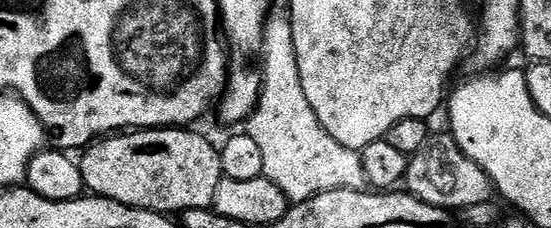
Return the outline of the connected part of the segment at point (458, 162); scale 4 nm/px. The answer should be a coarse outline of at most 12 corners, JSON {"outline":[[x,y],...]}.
{"outline":[[449,134],[409,157],[404,188],[447,210],[492,200]]}

